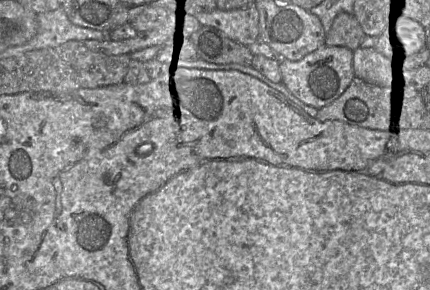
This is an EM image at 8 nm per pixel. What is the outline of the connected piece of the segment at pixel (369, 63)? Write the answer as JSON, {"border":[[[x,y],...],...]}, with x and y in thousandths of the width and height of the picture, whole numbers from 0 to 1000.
{"border":[[[837,159],[821,176],[826,266],[851,283],[893,293],[919,290],[940,272],[942,228],[907,203],[863,162]]]}

